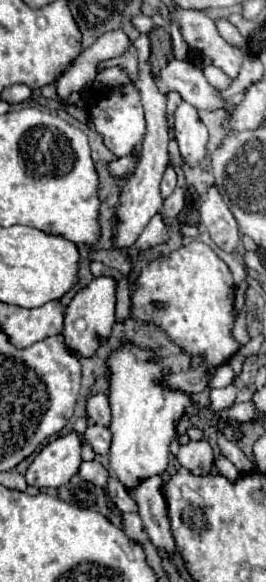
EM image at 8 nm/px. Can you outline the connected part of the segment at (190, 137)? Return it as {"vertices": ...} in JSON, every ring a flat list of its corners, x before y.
{"vertices":[[181,102,177,106,173,118,175,118,175,138,177,138,183,160,191,166,199,164,207,150,205,148,207,144,205,124,199,120,197,110,187,102]]}

